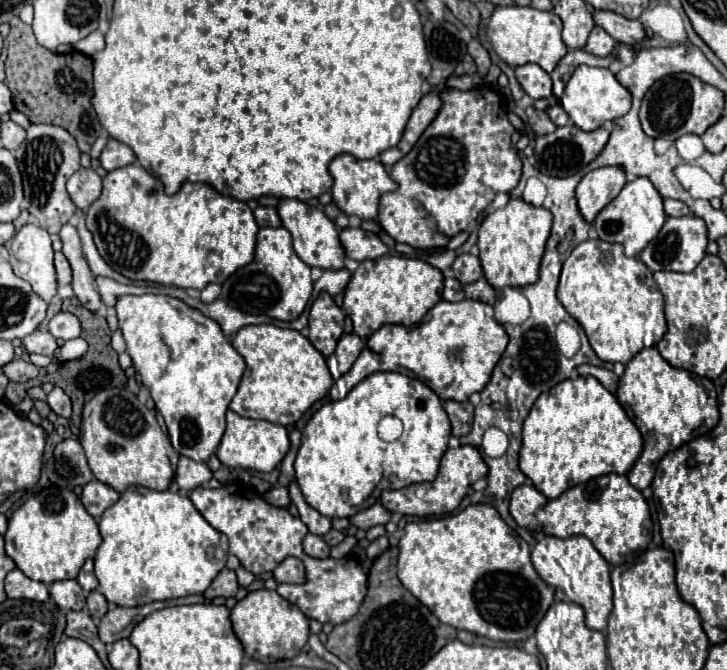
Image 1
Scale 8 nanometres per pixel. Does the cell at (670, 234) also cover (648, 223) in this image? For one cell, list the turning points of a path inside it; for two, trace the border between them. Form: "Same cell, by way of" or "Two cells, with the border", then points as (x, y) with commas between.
Two cells, with the border (638, 258), (641, 251), (657, 237), (661, 227), (665, 224), (666, 216)

